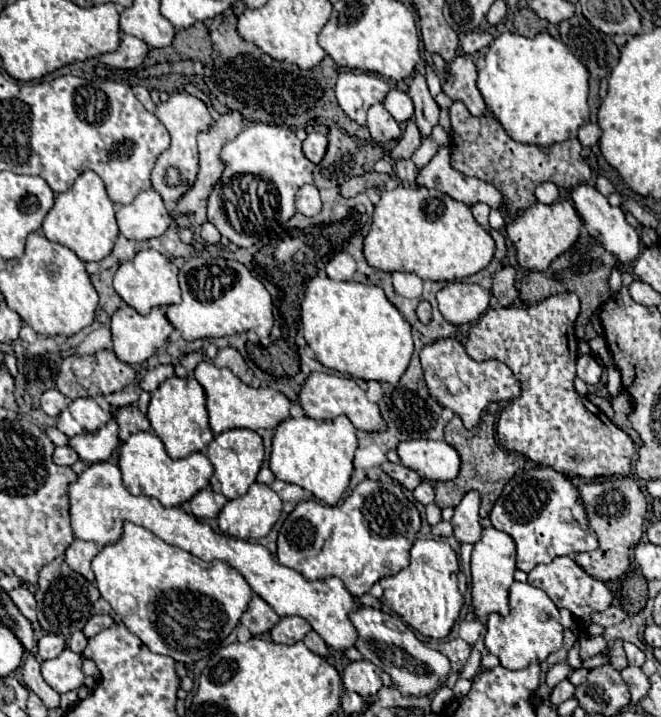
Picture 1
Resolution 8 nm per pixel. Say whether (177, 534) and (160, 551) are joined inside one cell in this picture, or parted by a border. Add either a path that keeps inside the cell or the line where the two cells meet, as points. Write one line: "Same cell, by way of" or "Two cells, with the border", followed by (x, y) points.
Two cells, with the border (133, 523), (147, 528), (147, 530), (153, 532), (155, 536), (164, 540), (167, 544), (178, 546), (187, 552), (191, 552), (197, 558), (207, 561)

